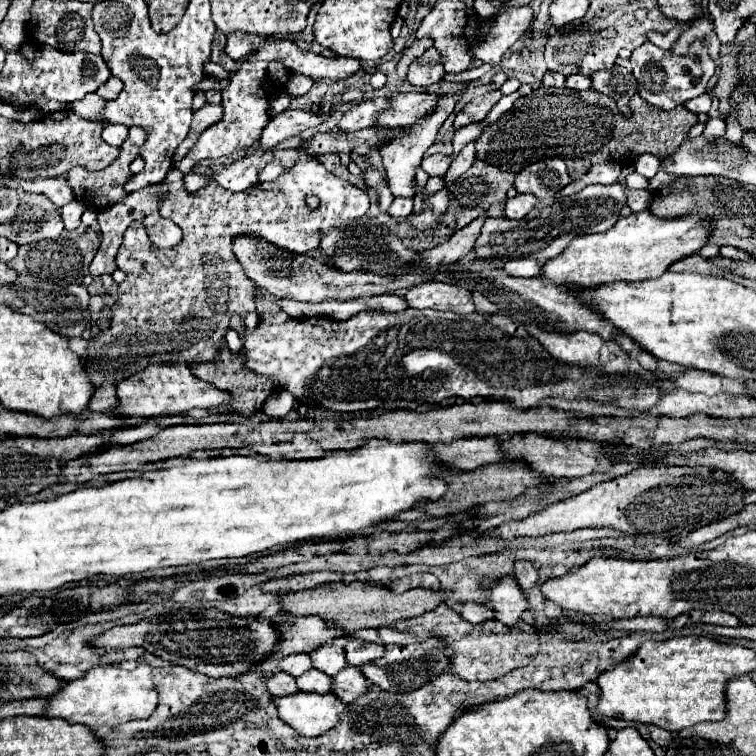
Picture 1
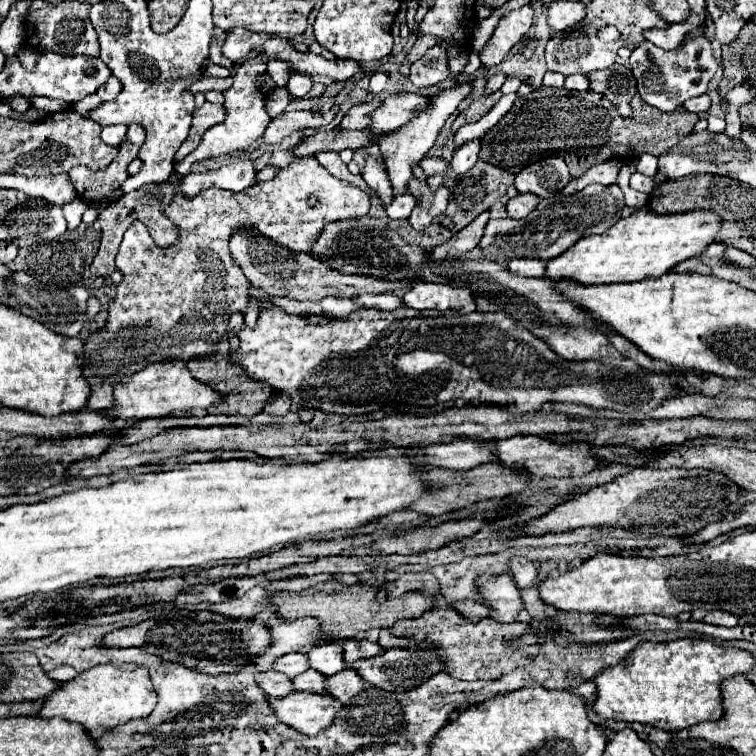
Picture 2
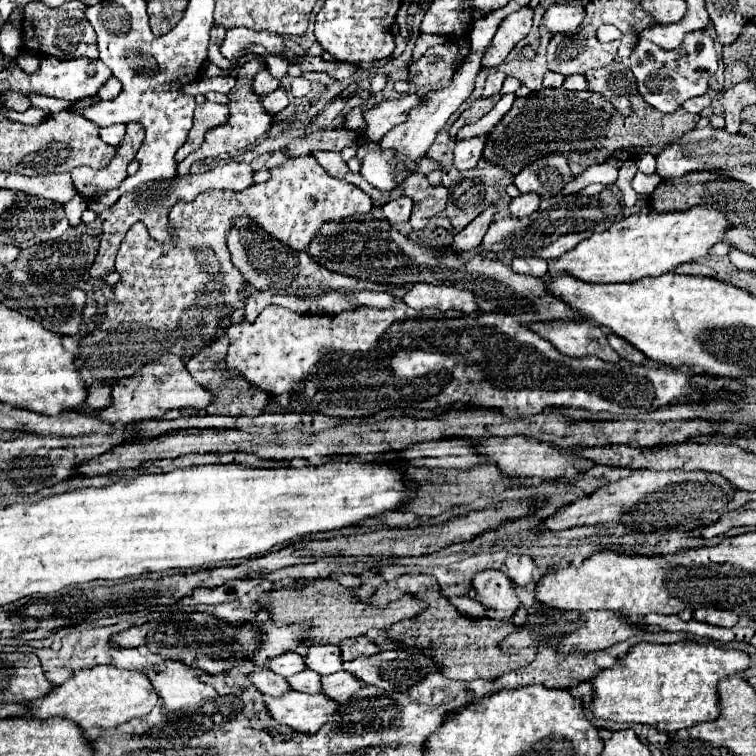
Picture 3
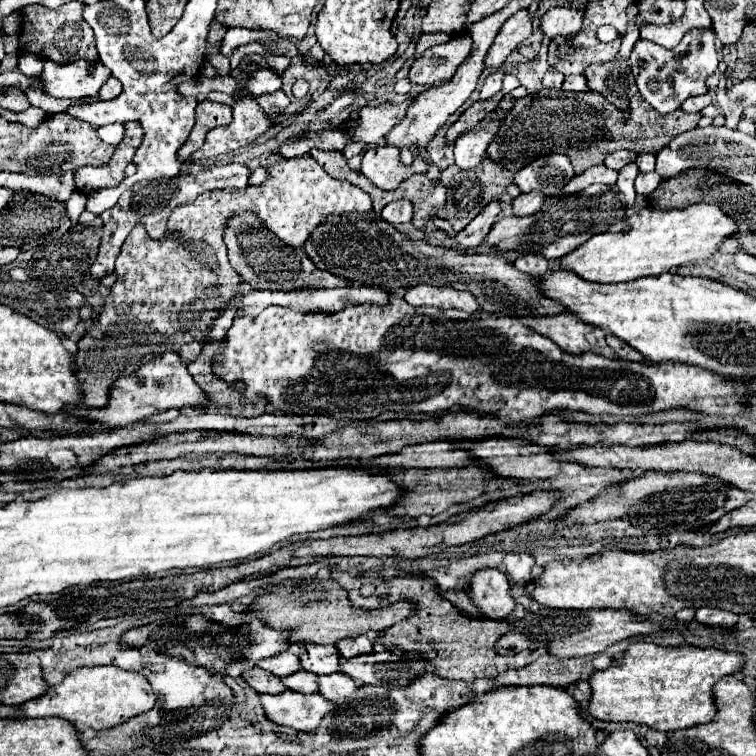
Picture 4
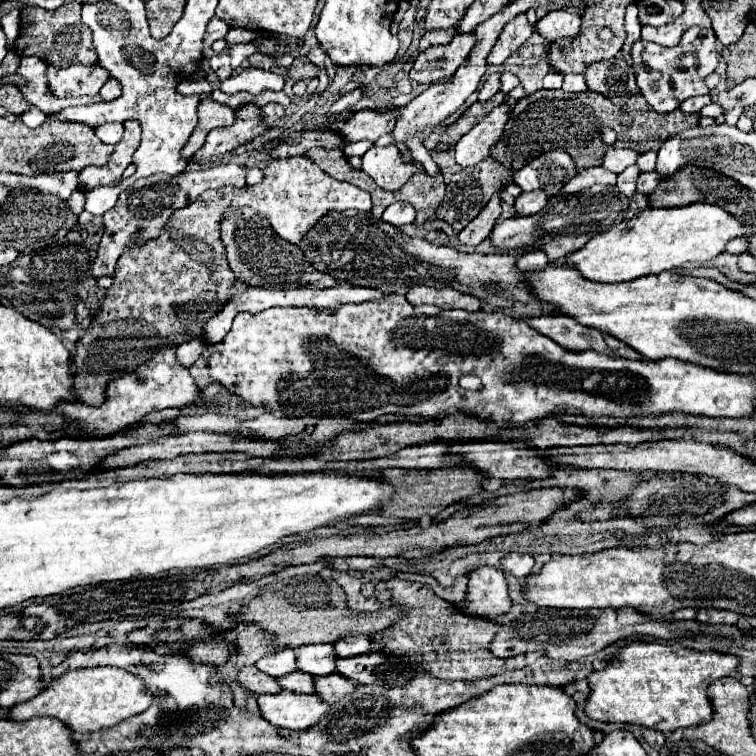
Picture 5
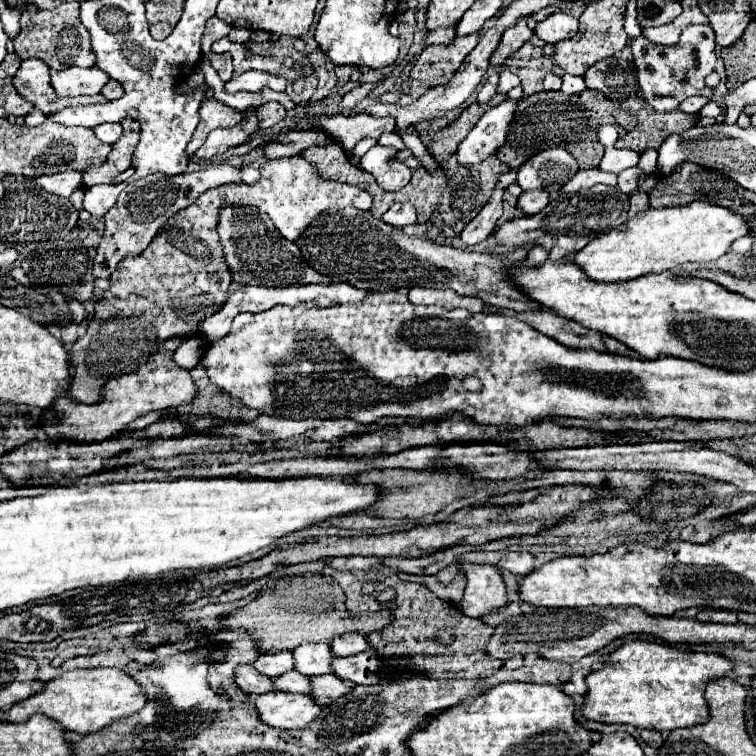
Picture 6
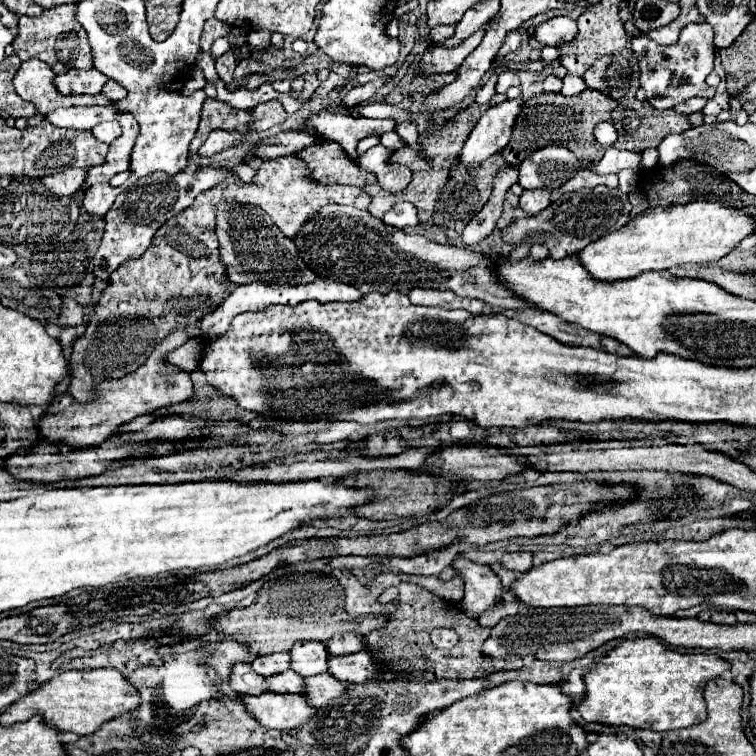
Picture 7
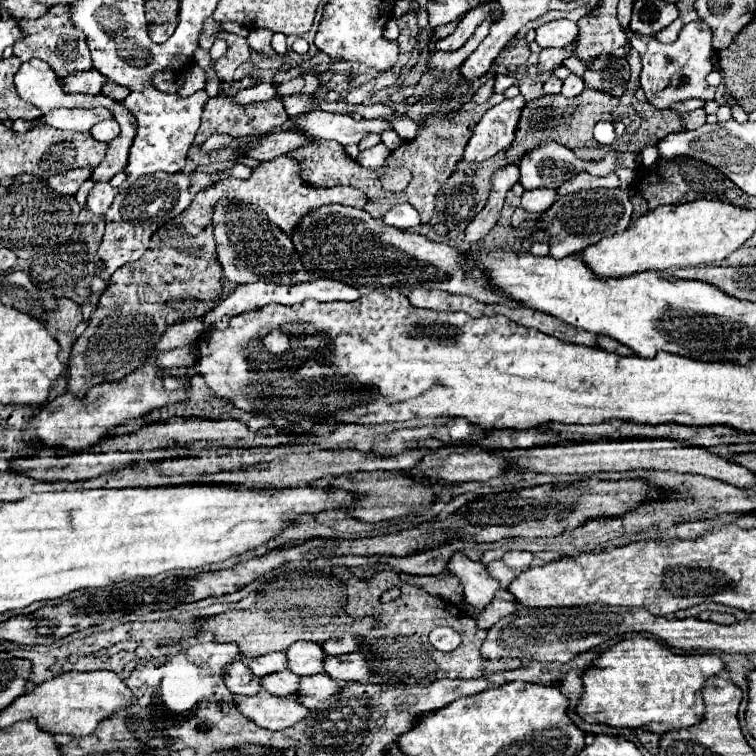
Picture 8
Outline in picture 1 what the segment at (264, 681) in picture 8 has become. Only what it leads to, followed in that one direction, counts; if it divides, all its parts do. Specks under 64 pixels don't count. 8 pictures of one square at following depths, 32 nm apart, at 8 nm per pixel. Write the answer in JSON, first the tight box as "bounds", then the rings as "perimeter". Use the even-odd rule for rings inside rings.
{"bounds":[296,668,332,694],"perimeter":[[[314,668],[310,672],[304,672],[302,676],[298,676],[296,686],[302,692],[318,692],[318,694],[328,694],[332,688],[330,676],[324,676],[324,672],[316,672]]]}

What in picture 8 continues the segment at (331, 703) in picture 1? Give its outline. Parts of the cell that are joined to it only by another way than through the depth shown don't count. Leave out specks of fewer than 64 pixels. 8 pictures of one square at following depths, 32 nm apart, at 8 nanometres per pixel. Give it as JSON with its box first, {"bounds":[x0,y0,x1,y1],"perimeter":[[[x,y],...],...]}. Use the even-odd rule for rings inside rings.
{"bounds":[232,690,308,730],"perimeter":[[[262,690],[254,696],[234,696],[232,704],[240,714],[266,730],[284,730],[308,714],[296,696],[272,696]]]}

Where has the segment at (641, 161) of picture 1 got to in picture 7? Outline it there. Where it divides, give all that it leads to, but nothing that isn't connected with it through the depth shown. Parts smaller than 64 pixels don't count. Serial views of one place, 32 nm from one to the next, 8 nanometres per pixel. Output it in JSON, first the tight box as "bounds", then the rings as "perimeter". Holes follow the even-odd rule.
{"bounds":[640,148,658,170],"perimeter":[[[648,148],[648,150],[644,150],[644,152],[642,152],[642,162],[640,162],[640,168],[650,170],[656,162],[658,162],[658,150],[656,150],[656,148]]]}

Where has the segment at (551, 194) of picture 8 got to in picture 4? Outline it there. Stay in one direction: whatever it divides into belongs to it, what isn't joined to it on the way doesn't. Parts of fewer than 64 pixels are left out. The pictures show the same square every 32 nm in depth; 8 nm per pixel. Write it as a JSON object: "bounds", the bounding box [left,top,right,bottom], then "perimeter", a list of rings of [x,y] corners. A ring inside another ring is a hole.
{"bounds":[512,192,544,216],"perimeter":[[[528,192],[528,194],[520,194],[514,204],[512,204],[512,210],[514,210],[514,216],[530,216],[530,214],[536,214],[542,204],[544,204],[544,194],[542,192]]]}

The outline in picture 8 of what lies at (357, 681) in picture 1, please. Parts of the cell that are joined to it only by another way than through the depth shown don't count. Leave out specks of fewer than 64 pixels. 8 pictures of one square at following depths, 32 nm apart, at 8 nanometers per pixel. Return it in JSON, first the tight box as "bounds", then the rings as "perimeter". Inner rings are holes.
{"bounds":[296,674,340,708],"perimeter":[[[324,674],[304,676],[304,678],[300,678],[296,700],[300,700],[300,704],[306,708],[316,708],[318,704],[322,704],[330,696],[334,696],[338,690],[340,688],[338,688],[336,680],[332,680],[330,676],[324,676]]]}

